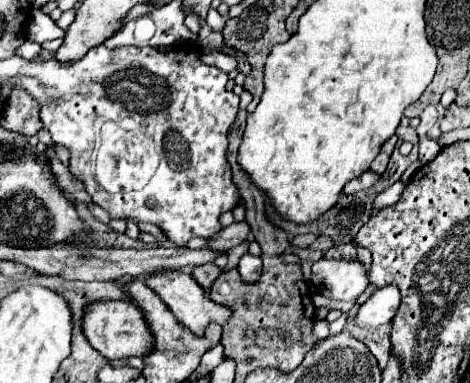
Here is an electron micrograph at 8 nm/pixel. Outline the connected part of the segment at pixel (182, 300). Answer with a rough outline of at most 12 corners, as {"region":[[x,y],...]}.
{"region":[[186,271],[144,283],[194,335],[224,325],[230,309],[214,303]]}

